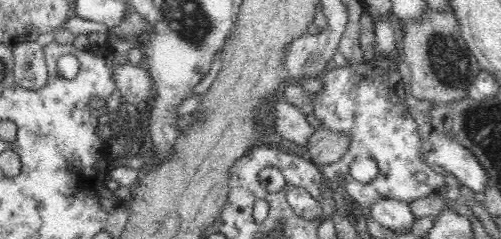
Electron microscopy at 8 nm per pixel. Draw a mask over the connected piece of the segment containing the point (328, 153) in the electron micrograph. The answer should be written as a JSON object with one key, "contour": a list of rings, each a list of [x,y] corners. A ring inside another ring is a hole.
{"contour":[[[319,127],[305,143],[309,160],[319,167],[338,162],[349,151],[349,134]]]}

